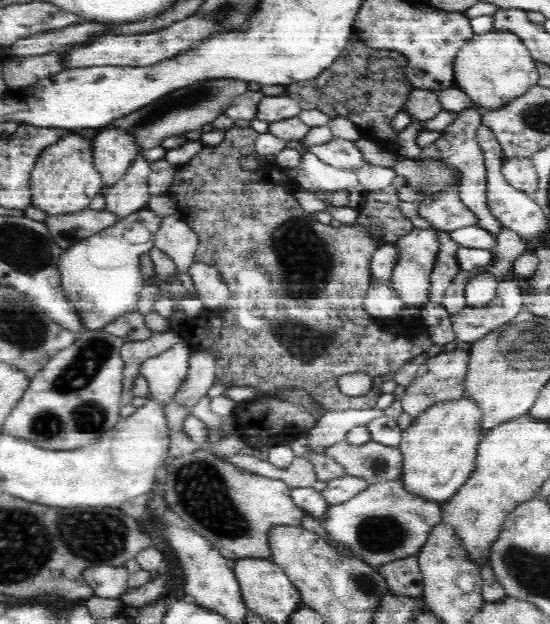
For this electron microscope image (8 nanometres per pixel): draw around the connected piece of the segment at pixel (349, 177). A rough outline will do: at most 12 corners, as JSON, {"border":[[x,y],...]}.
{"border":[[298,142],[302,152],[295,167],[299,188],[346,191],[352,210],[362,210],[366,189],[356,172],[322,162]]}

